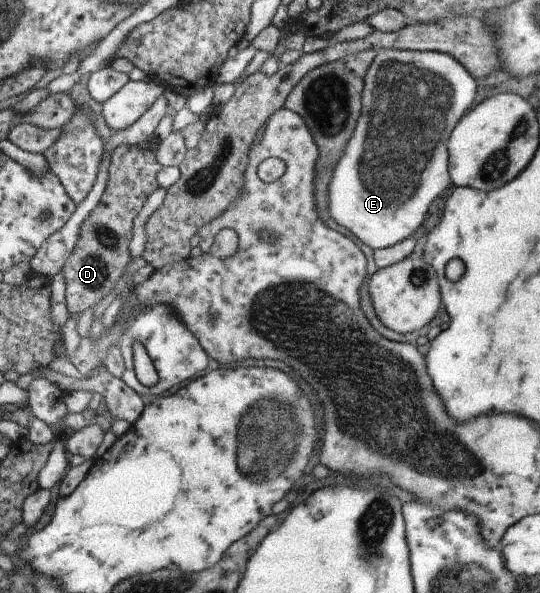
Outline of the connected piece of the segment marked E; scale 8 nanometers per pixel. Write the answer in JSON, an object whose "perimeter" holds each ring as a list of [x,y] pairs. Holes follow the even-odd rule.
{"perimeter":[[[384,49],[378,51],[378,56],[375,58],[374,64],[370,67],[370,71],[366,75],[367,77],[367,93],[363,95],[363,121],[359,121],[359,129],[355,131],[355,137],[351,139],[351,145],[347,147],[347,153],[343,155],[343,161],[339,161],[337,165],[337,171],[335,171],[335,177],[333,177],[333,183],[331,183],[331,215],[335,217],[337,223],[341,223],[344,227],[350,230],[357,238],[359,238],[364,244],[370,246],[372,249],[390,248],[413,235],[419,235],[420,232],[426,227],[425,217],[428,216],[429,209],[431,209],[431,203],[435,197],[439,197],[447,185],[449,185],[449,173],[447,173],[447,139],[449,139],[449,133],[451,129],[455,127],[455,124],[461,119],[465,109],[471,107],[473,103],[473,97],[475,97],[475,83],[473,79],[465,73],[465,67],[461,63],[457,63],[455,58],[452,58],[449,54],[444,52],[432,52],[432,51],[417,51],[417,50],[396,50],[396,49]],[[441,79],[445,79],[451,87],[451,93],[447,103],[445,105],[439,105],[439,93],[437,93],[437,85],[441,83]]]}

